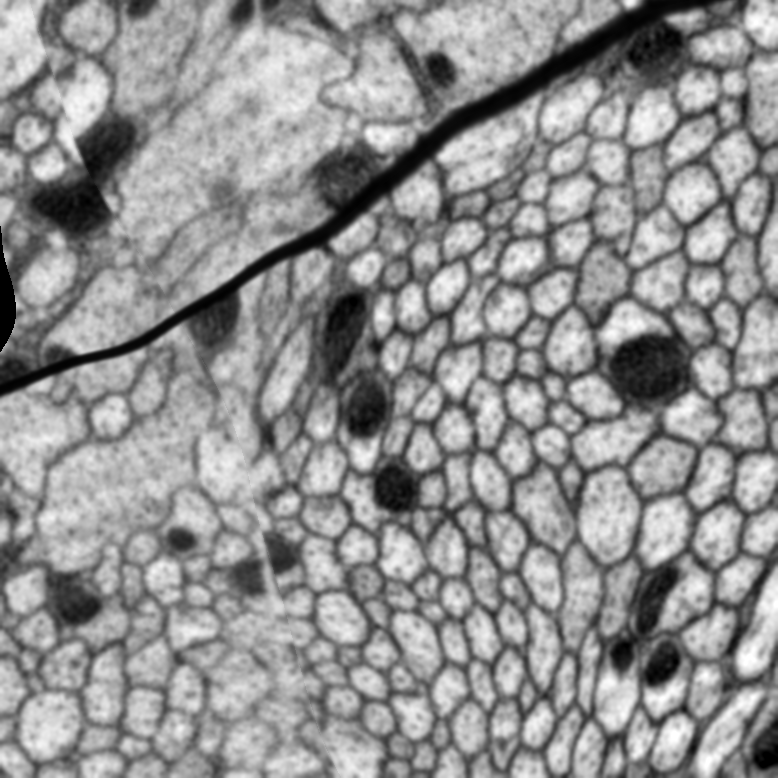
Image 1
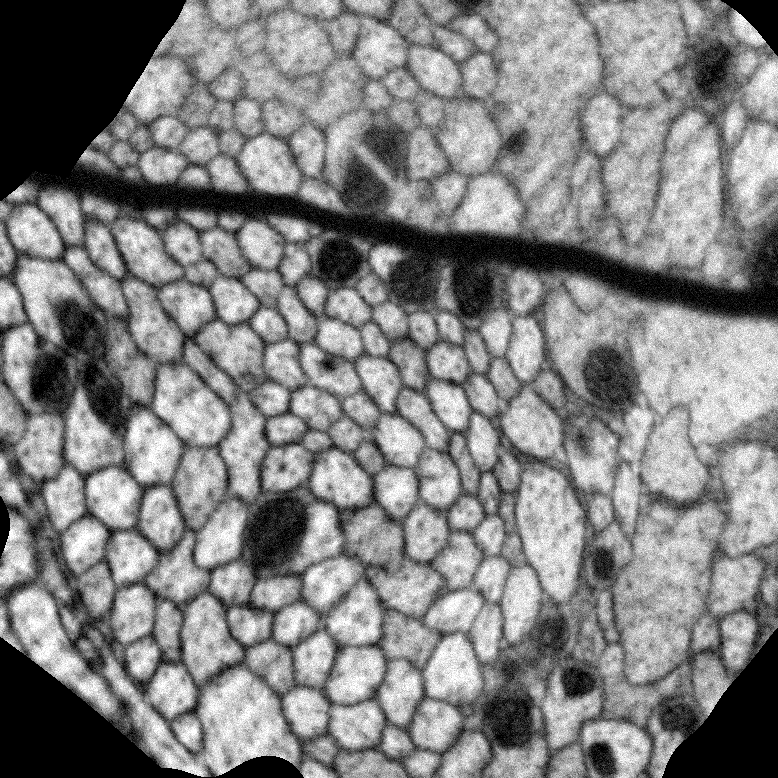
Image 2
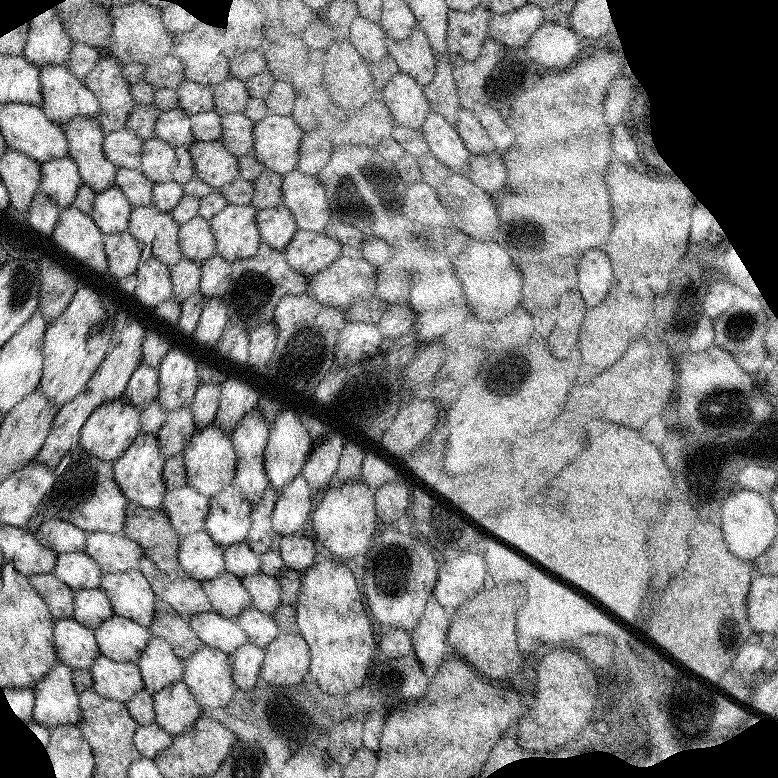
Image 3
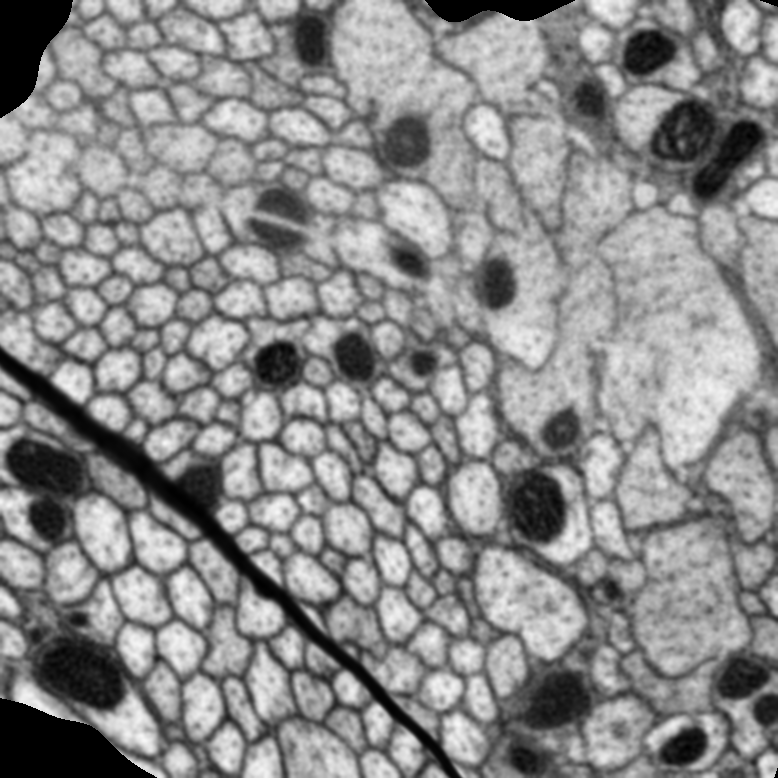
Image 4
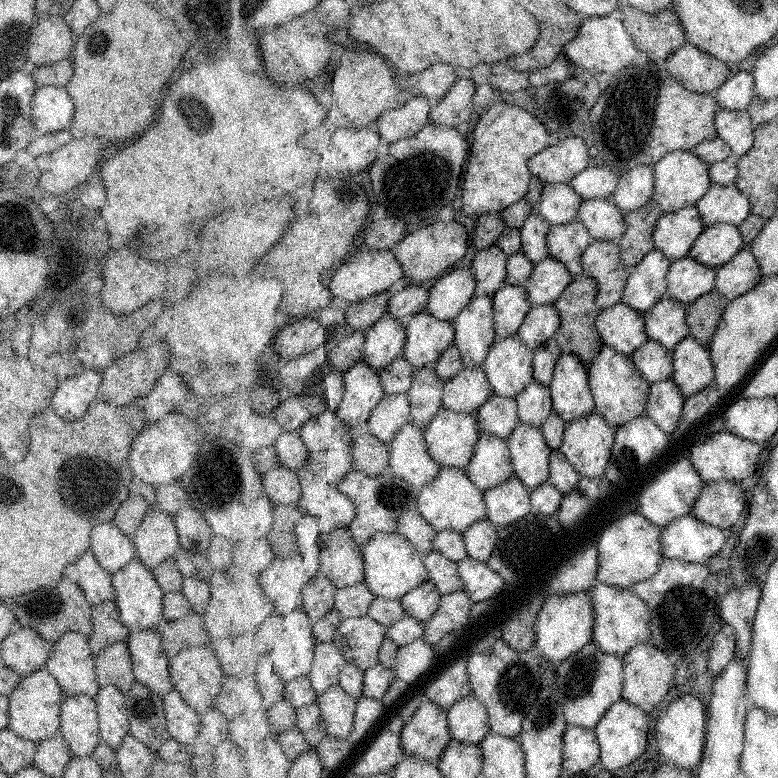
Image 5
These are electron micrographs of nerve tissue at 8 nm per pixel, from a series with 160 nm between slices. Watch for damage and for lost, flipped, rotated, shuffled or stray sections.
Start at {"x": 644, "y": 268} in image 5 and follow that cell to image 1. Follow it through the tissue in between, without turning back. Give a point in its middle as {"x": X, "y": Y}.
{"x": 658, "y": 234}

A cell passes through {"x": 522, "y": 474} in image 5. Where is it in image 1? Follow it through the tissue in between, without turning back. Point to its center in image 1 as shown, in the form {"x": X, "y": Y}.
{"x": 528, "y": 402}

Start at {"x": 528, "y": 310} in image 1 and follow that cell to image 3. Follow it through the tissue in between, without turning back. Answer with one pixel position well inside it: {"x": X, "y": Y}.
{"x": 207, "y": 461}

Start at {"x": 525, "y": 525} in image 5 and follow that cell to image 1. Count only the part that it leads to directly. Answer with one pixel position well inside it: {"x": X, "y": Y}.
{"x": 550, "y": 516}

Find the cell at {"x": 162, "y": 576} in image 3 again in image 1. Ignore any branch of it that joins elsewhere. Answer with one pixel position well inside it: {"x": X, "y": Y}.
{"x": 614, "y": 213}

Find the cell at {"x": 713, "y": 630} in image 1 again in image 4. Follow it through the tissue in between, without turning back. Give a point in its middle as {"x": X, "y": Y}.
{"x": 70, "y": 579}

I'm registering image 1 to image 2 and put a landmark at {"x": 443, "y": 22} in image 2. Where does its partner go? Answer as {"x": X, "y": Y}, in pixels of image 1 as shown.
{"x": 120, "y": 597}

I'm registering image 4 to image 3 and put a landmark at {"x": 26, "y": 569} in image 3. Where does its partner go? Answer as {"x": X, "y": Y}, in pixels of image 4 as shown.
{"x": 319, "y": 722}

